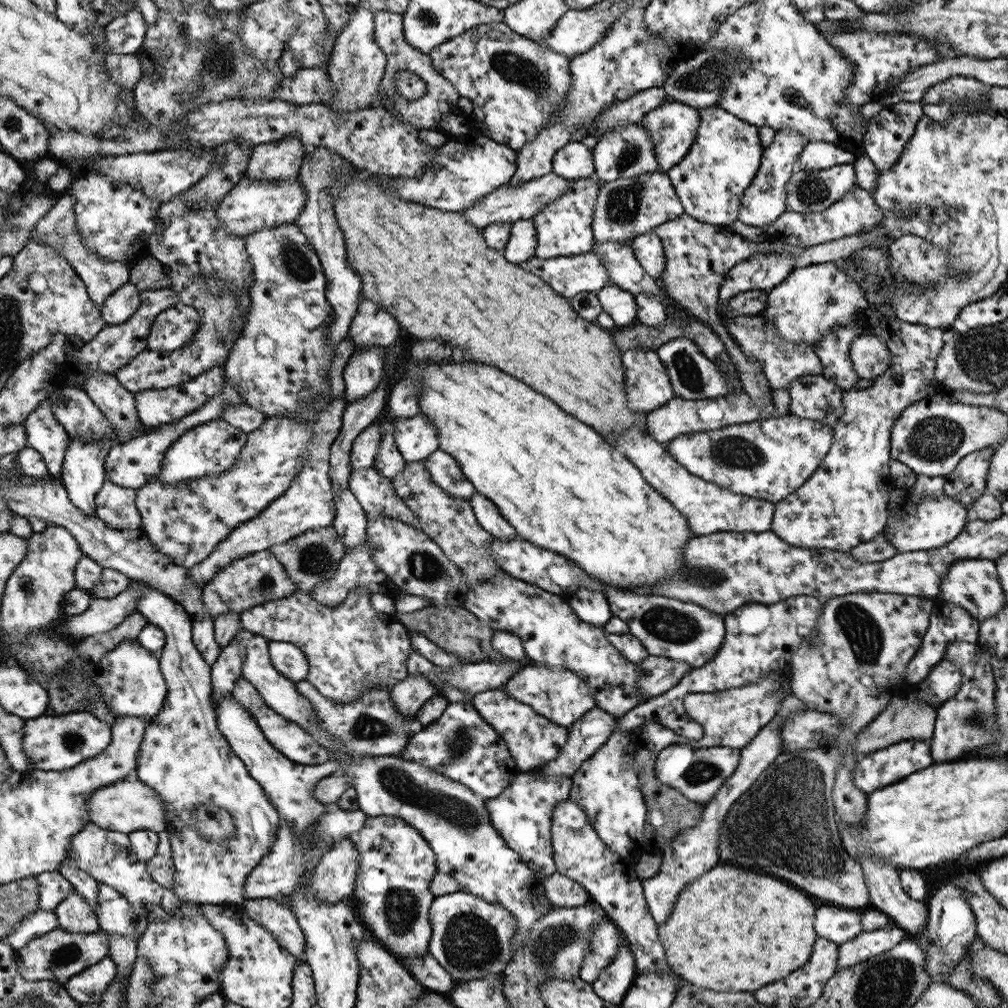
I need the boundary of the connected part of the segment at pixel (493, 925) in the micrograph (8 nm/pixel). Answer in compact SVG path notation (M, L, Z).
M462 890L434 897L429 908L429 919L432 925L429 953L458 983L501 974L513 957L512 941L518 925L515 915L499 904L490 904L482 897L474 896Z

